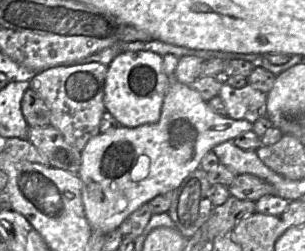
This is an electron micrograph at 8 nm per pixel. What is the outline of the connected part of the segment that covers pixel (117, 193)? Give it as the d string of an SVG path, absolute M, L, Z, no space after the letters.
M172 54L162 57L163 70L170 78L170 83L158 122L134 128L121 126L111 132L100 133L91 138L81 151L78 176L82 180L85 215L91 228L104 234L118 228L129 214L144 203L157 195L177 189L189 174L199 169L203 157L215 146L225 141L233 141L240 134L253 129L253 124L247 120L234 120L216 114L193 87L174 79L179 58Z

